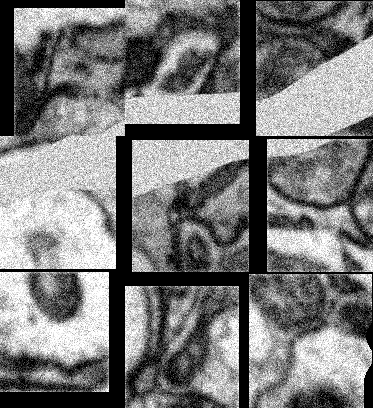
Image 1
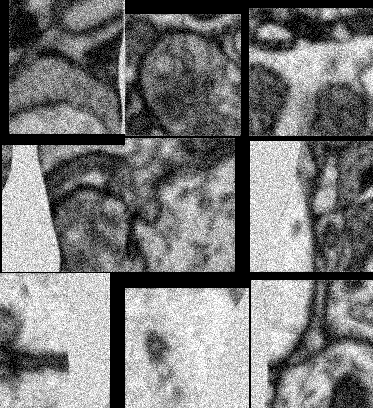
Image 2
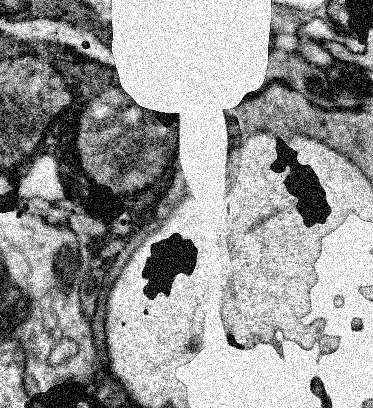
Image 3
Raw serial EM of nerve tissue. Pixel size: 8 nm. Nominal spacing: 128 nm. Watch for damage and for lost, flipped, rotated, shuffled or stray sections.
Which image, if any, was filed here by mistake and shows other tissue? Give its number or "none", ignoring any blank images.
none

